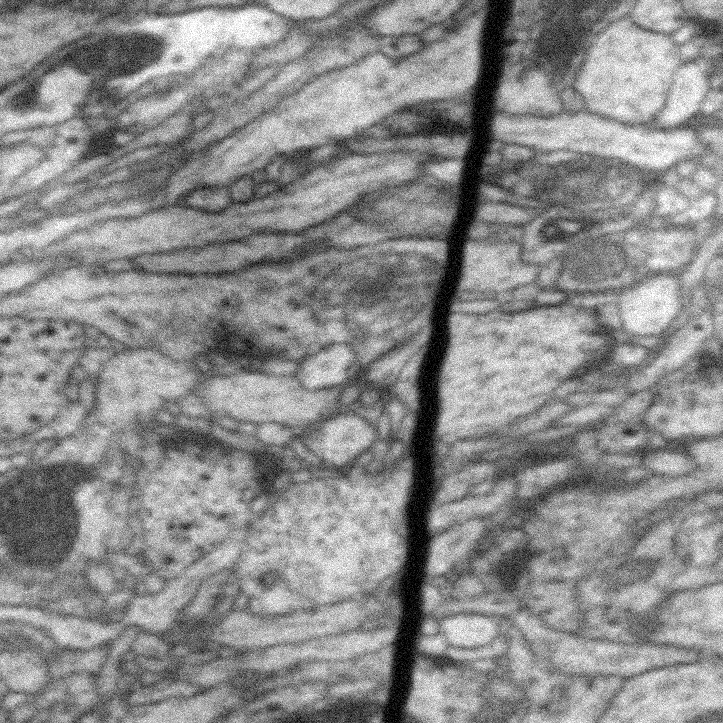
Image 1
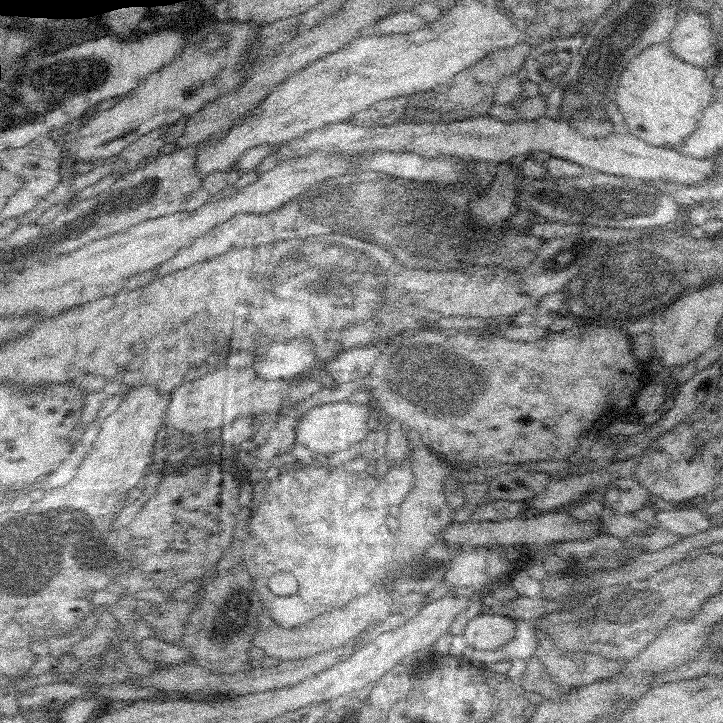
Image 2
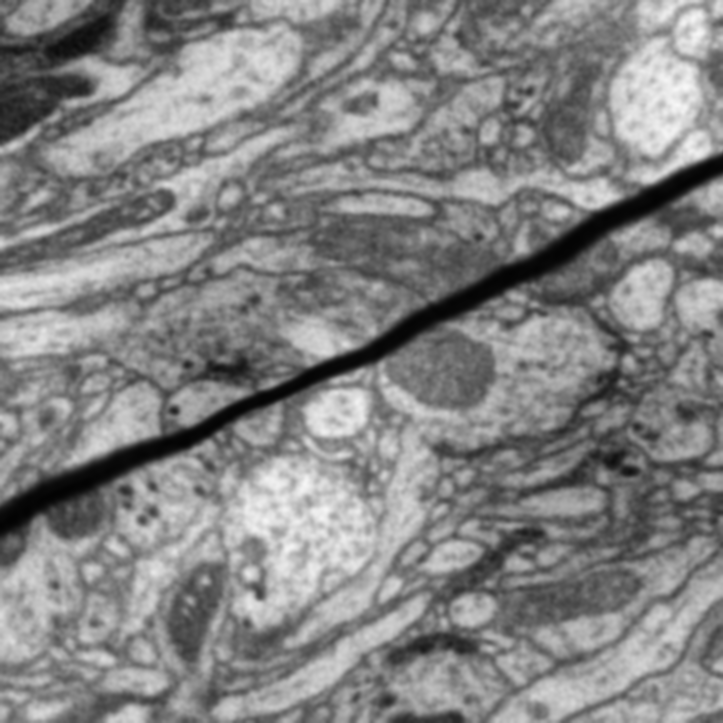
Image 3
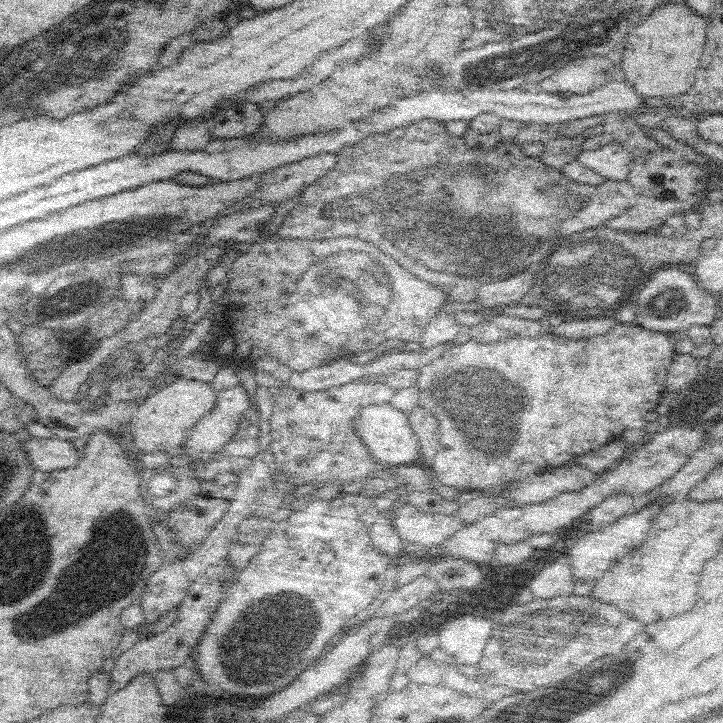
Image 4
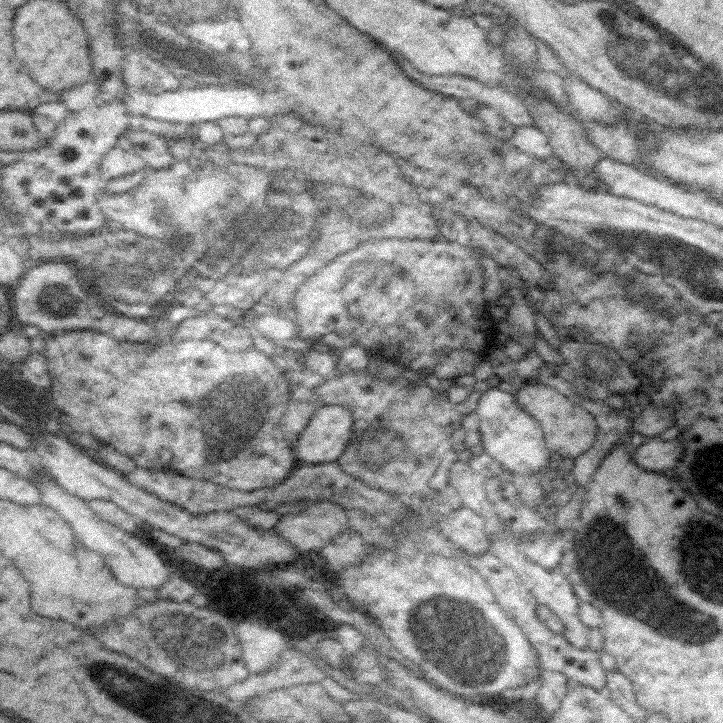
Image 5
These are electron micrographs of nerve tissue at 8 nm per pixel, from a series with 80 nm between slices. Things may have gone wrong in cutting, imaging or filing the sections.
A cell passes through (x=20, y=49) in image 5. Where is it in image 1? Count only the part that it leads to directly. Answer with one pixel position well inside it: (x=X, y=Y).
(x=628, y=70)

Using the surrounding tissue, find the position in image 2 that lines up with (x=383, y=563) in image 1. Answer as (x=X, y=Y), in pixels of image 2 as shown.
(x=375, y=557)

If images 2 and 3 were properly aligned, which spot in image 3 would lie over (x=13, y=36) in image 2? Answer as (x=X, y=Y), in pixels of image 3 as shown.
(x=6, y=43)

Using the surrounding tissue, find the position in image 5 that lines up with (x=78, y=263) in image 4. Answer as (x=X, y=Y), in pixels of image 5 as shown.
(x=644, y=263)

